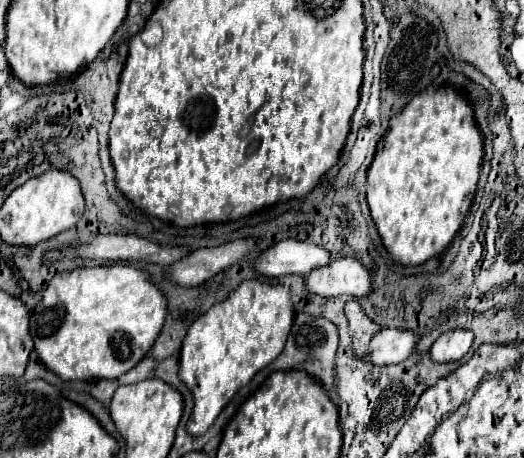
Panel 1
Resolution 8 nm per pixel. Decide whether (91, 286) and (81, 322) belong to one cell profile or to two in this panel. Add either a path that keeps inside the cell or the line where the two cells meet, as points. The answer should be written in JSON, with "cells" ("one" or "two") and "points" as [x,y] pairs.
{"cells":"one","points":[[83,303]]}

